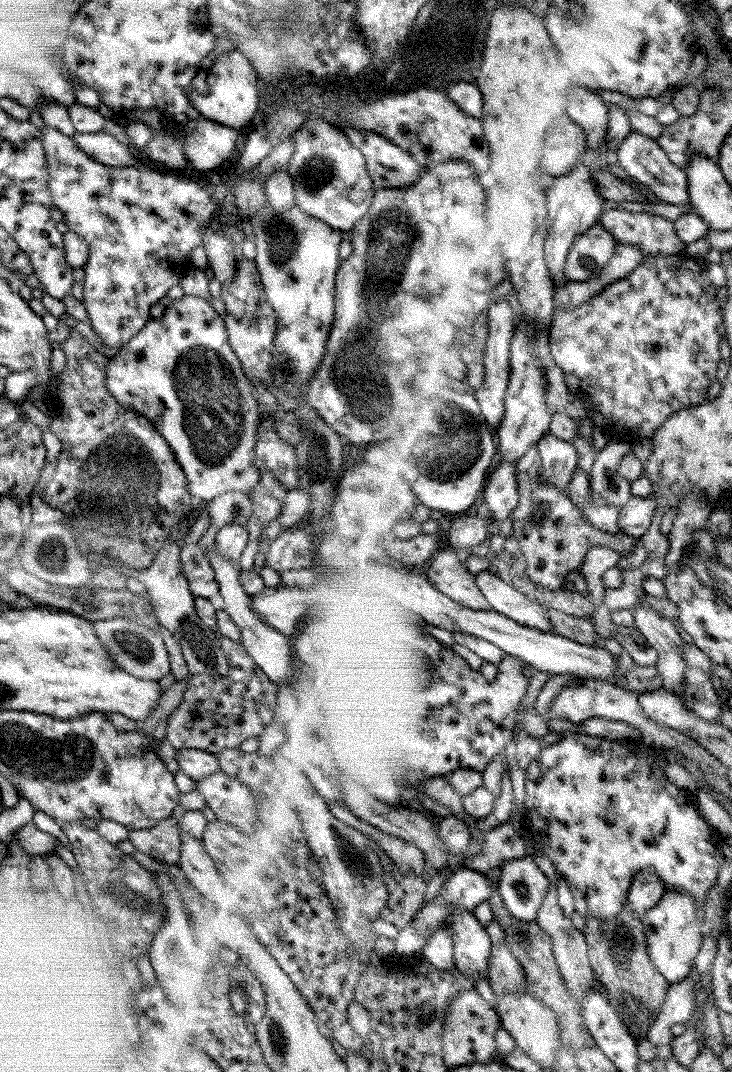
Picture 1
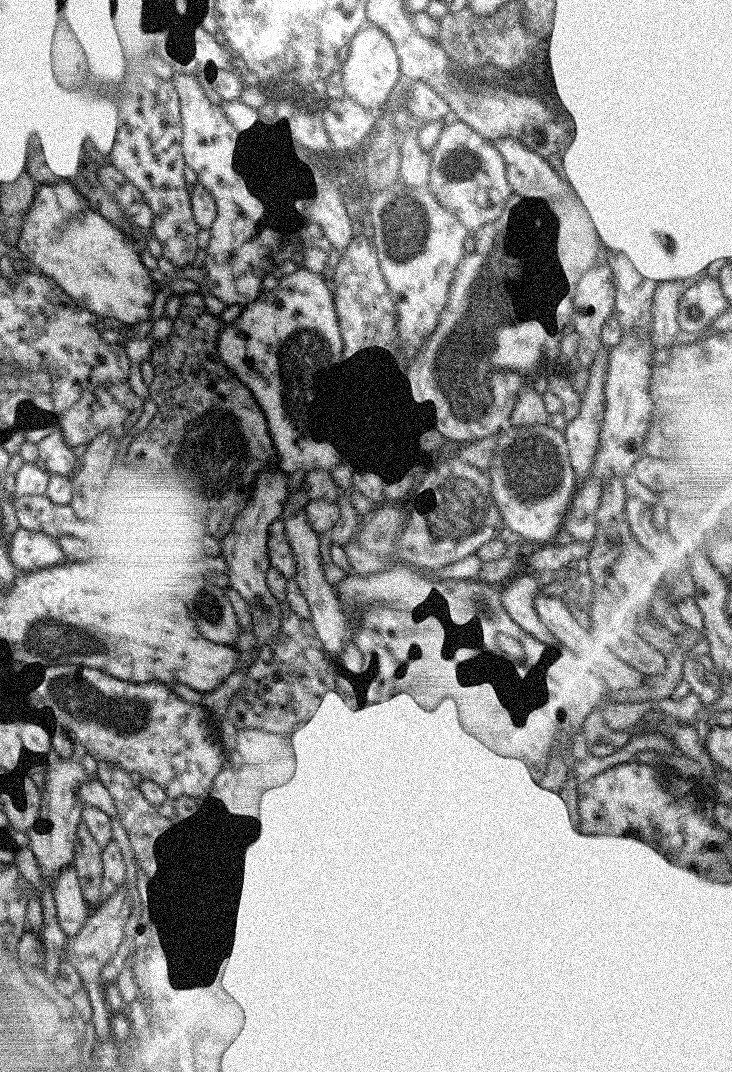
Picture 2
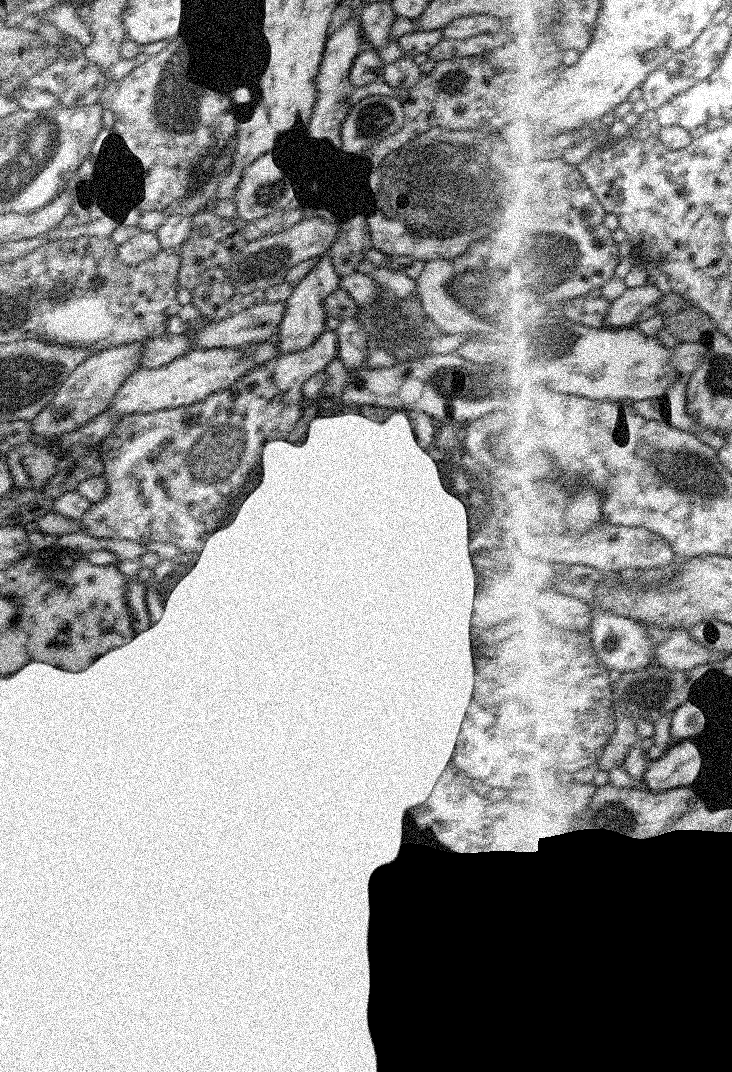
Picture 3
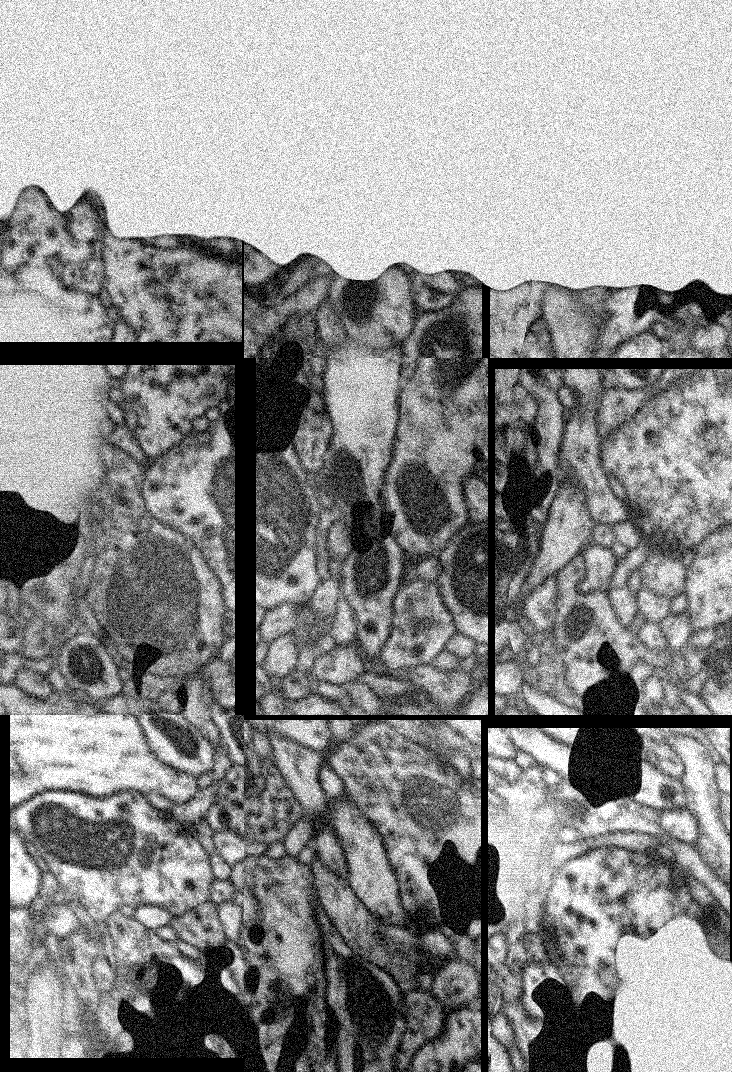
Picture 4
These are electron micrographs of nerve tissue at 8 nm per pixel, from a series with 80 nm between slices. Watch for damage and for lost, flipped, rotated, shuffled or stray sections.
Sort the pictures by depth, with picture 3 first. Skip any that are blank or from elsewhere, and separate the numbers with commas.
3, 4, 1, 2

